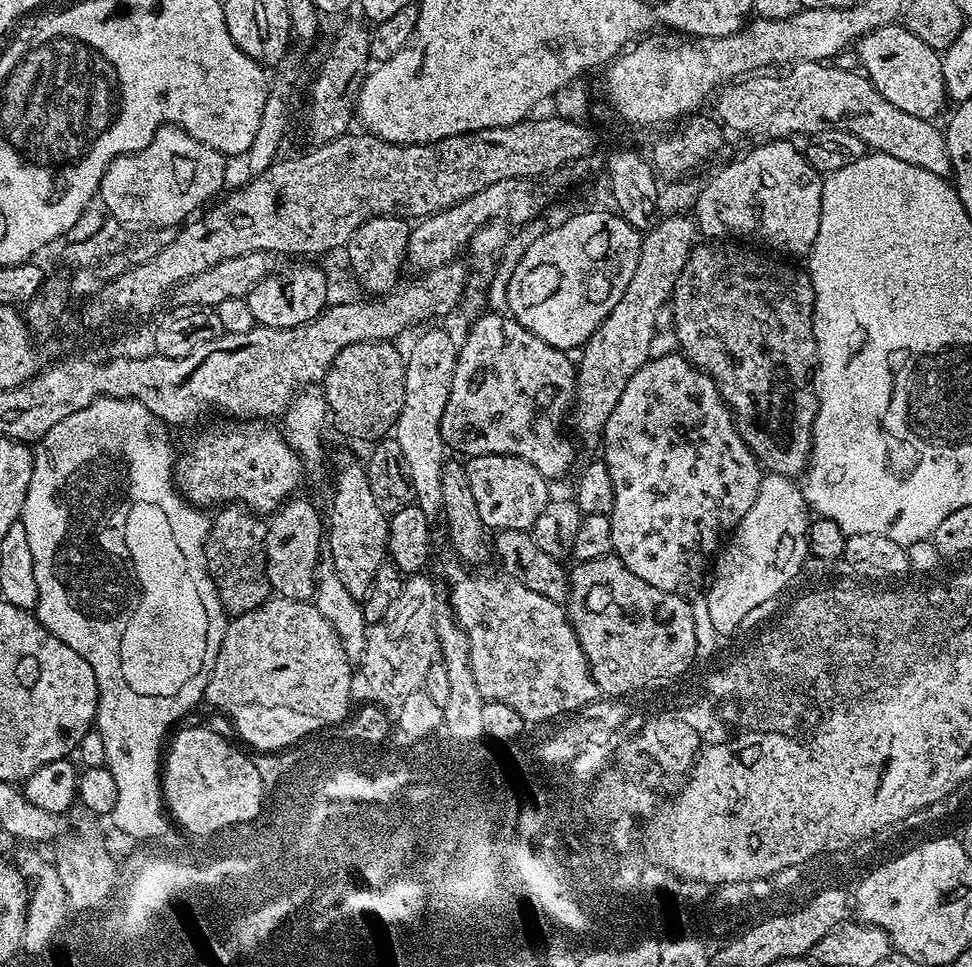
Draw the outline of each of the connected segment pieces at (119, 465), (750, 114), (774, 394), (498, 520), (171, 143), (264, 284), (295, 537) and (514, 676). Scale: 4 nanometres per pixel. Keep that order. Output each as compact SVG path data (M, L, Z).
M110 396L93 401L82 410L70 414L70 418L62 418L62 422L58 422L58 426L41 436L35 445L30 486L26 490L22 513L38 582L38 603L34 615L43 628L50 630L50 634L66 642L70 650L82 654L82 658L90 662L96 675L100 697L94 728L102 734L102 746L106 746L106 766L110 774L114 774L114 782L118 782L118 812L124 812L124 804L128 804L128 790L132 790L132 798L152 798L154 790L162 790L162 745L169 735L168 727L175 720L182 719L196 703L204 700L204 691L212 678L212 667L222 646L226 627L226 613L208 573L204 553L210 520L195 504L188 503L176 489L172 479L174 451L172 452L172 444L164 431L165 425L156 419L153 412L146 410L146 406L136 400L119 400Z
M805 60L781 72L784 72L781 76L752 74L727 85L715 97L715 100L717 99L715 115L719 123L725 129L733 128L736 132L745 132L748 136L760 136L756 138L767 138L768 140L791 136L808 138L815 133L823 132L827 126L837 133L839 131L849 132L850 135L857 136L862 143L869 144L872 152L890 154L890 158L898 158L914 166L922 166L922 170L930 170L945 178L952 176L952 163L948 153L948 143L944 140L944 132L936 129L932 120L914 118L914 114L906 114L906 110L898 110L898 106L886 102L886 98L878 94L878 90L868 81L867 76L859 71L847 72L834 68L828 62Z
M700 242L688 255L686 266L682 266L682 274L678 274L678 282L672 291L670 307L672 309L671 327L676 334L676 343L685 360L701 368L707 376L711 376L718 386L720 397L728 403L732 409L736 421L736 429L746 442L746 446L756 455L757 460L769 473L777 476L799 477L807 469L812 459L812 431L816 421L816 412L820 408L818 384L814 377L818 372L816 359L816 339L814 338L814 326L812 315L814 314L814 290L812 279L808 277L803 267L795 268L792 264L783 264L780 260L771 260L760 252L755 252L755 247L741 246L736 242Z
M486 454L471 457L466 467L470 474L474 499L478 501L478 518L483 522L485 529L496 532L526 532L534 528L535 519L550 501L550 484L542 474L538 474L538 470L534 470L534 466L530 466L530 462L517 456Z
M164 124L145 148L125 152L110 162L106 174L102 174L98 200L104 212L119 224L180 226L217 195L215 192L224 184L224 163L224 153L198 142L184 128Z
M288 268L277 270L262 278L248 291L247 302L250 314L261 328L300 328L317 320L320 313L329 307L328 280L320 268Z
M289 498L267 517L266 574L269 589L286 600L311 601L316 594L317 567L326 540L326 524L322 512L308 500Z
M459 567L448 576L452 583L450 607L468 635L474 680L478 682L485 701L502 702L523 716L525 721L545 722L571 714L591 704L601 695L576 631L568 621L564 604L555 604L550 598L542 598L542 594L534 594L534 590L505 576L503 571L480 572L477 576L471 576L467 567Z

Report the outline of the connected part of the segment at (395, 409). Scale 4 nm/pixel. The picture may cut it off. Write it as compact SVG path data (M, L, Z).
M367 340L346 346L325 372L322 393L330 420L344 436L352 440L383 440L393 431L402 410L406 390L405 353L387 340Z

